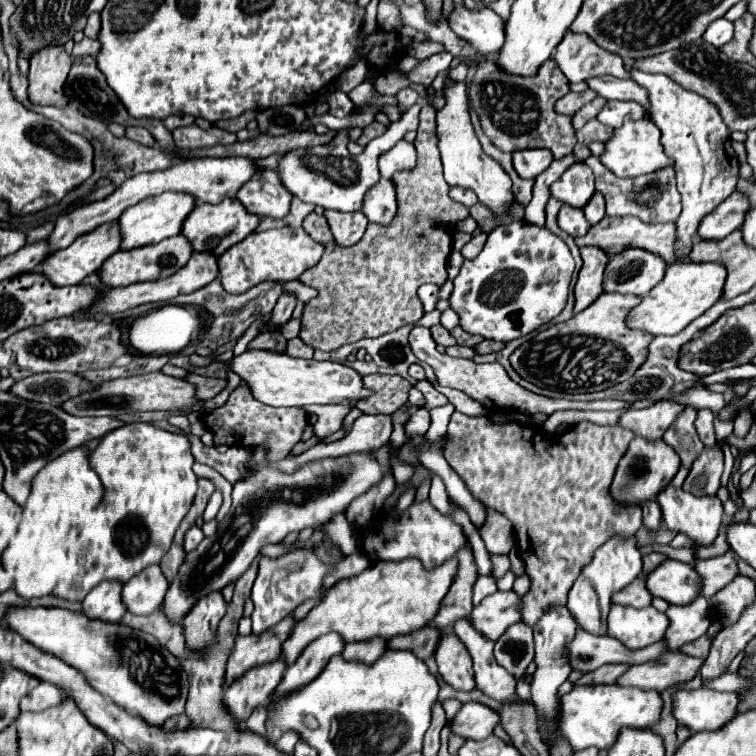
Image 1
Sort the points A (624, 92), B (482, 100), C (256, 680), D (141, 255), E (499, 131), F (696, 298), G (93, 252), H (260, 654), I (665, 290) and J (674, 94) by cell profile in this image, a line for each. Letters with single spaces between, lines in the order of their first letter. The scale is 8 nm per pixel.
A
B E
C
D
F I
G
H
J

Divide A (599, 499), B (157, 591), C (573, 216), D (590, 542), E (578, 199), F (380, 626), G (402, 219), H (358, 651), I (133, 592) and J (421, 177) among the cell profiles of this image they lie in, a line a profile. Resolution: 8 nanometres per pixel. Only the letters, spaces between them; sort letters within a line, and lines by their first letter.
A D
B I
C
E
F
G J
H

